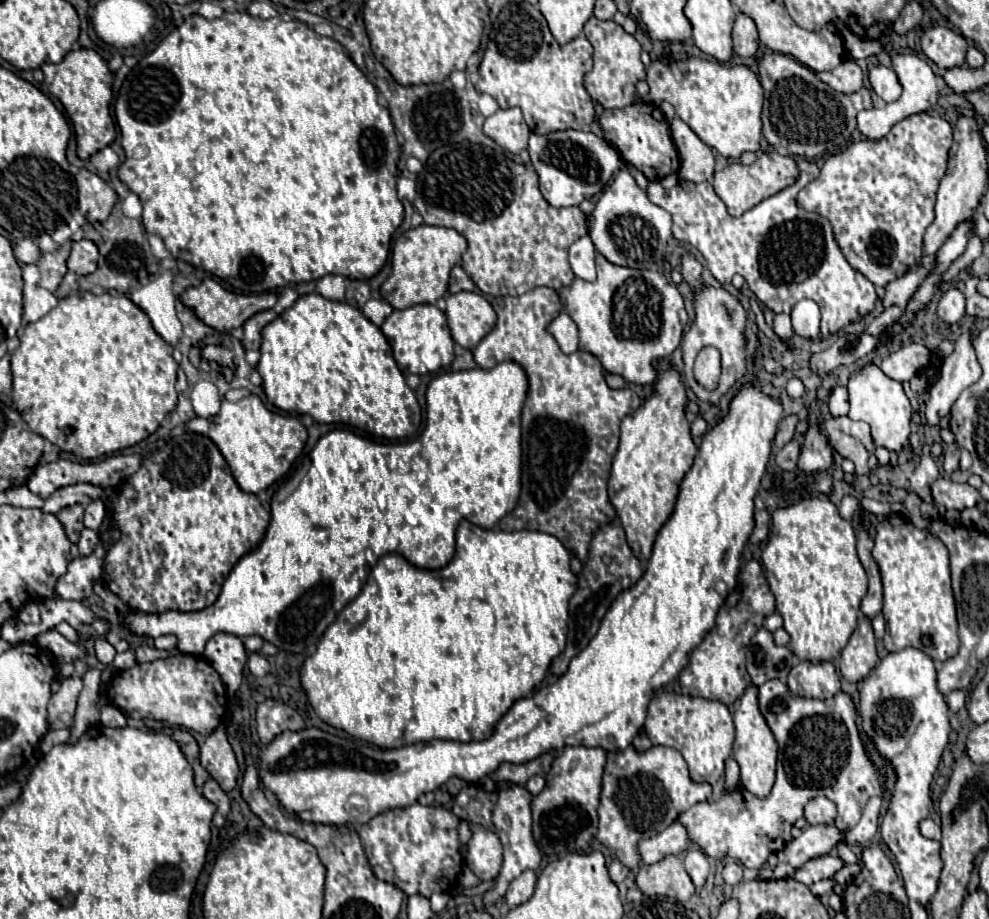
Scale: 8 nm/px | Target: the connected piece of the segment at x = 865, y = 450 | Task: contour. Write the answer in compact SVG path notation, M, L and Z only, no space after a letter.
M826 417L824 431L832 449L856 465L858 477L868 475L872 467L876 467L876 445L866 423L852 421L850 417Z

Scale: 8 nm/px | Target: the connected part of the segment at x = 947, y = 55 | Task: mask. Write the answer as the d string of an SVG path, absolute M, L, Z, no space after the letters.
M932 27L922 37L922 51L940 69L952 69L964 65L968 43L948 27Z

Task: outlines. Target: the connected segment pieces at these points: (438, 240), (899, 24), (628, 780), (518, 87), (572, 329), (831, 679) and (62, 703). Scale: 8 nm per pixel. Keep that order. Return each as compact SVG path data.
M420 225L416 229L404 231L392 247L392 273L382 283L380 295L392 309L406 309L416 303L436 303L446 289L450 271L460 263L466 251L466 239L448 227Z
M908 3L908 5L902 9L900 17L894 21L892 29L894 29L894 33L904 35L904 33L908 33L910 29L914 29L920 21L922 21L922 5L920 5L920 3Z
M632 745L618 751L608 751L606 771L602 779L602 793L598 805L598 833L596 839L606 845L616 859L628 869L640 865L638 841L648 839L668 825L672 825L680 813L700 801L712 797L712 787L706 783L690 781L690 771L674 747L654 745L646 751L636 751Z
M526 1L508 3L492 23L492 31L488 35L484 57L478 67L480 81L476 83L476 89L480 93L492 95L502 109L520 107L524 121L538 135L546 135L552 131L564 131L564 129L582 129L584 131L596 117L594 101L590 99L590 95L584 87L584 75L590 69L592 69L592 45L584 33L580 33L566 45L560 45L552 37L548 25L546 25L546 19L542 17L542 13L536 5L530 5Z
M567 313L558 315L548 325L548 332L554 335L564 353L574 353L578 349L578 327Z
M800 661L788 673L788 687L798 697L830 699L840 691L840 677L832 661Z
M70 677L62 681L60 689L50 697L50 703L48 703L48 727L50 729L62 729L62 727L72 725L80 691L82 691L82 679Z

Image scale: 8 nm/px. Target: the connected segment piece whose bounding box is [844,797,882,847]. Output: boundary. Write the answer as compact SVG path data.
M872 797L862 813L862 819L856 827L852 827L848 833L846 833L846 843L848 845L868 845L874 835L876 835L876 829L878 829L878 811L882 811L882 799L880 797Z

